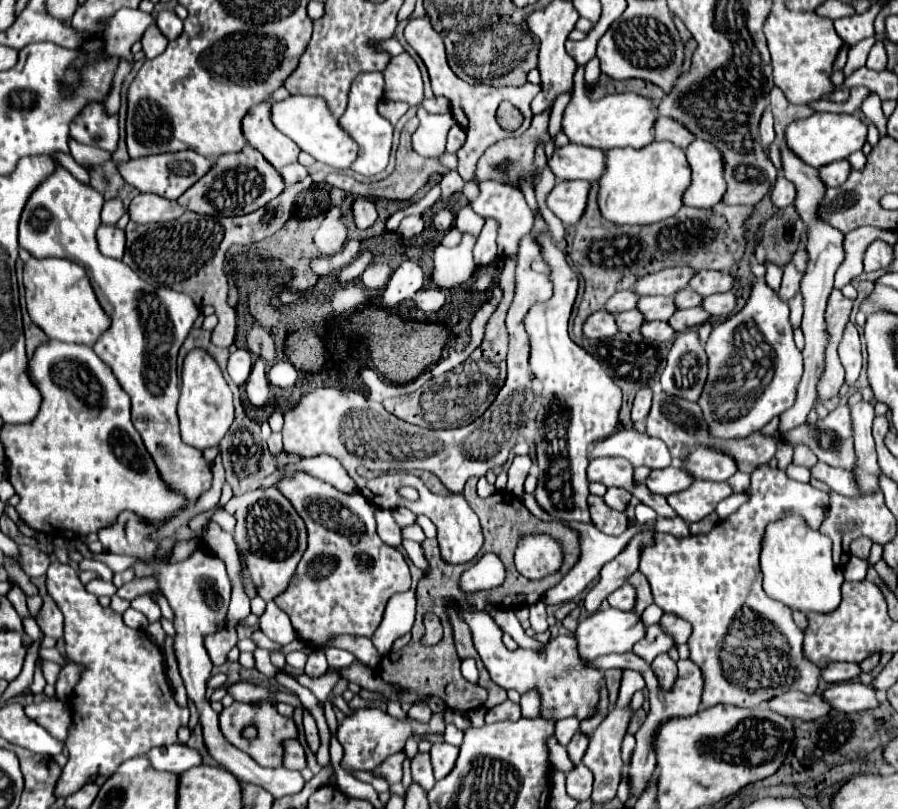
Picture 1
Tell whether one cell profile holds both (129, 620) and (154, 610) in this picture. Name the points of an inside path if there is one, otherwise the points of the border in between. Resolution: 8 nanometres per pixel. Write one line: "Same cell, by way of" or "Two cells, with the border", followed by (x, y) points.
Two cells, with the border (130, 607), (143, 613), (143, 615), (145, 615), (145, 617), (148, 618), (149, 623)

